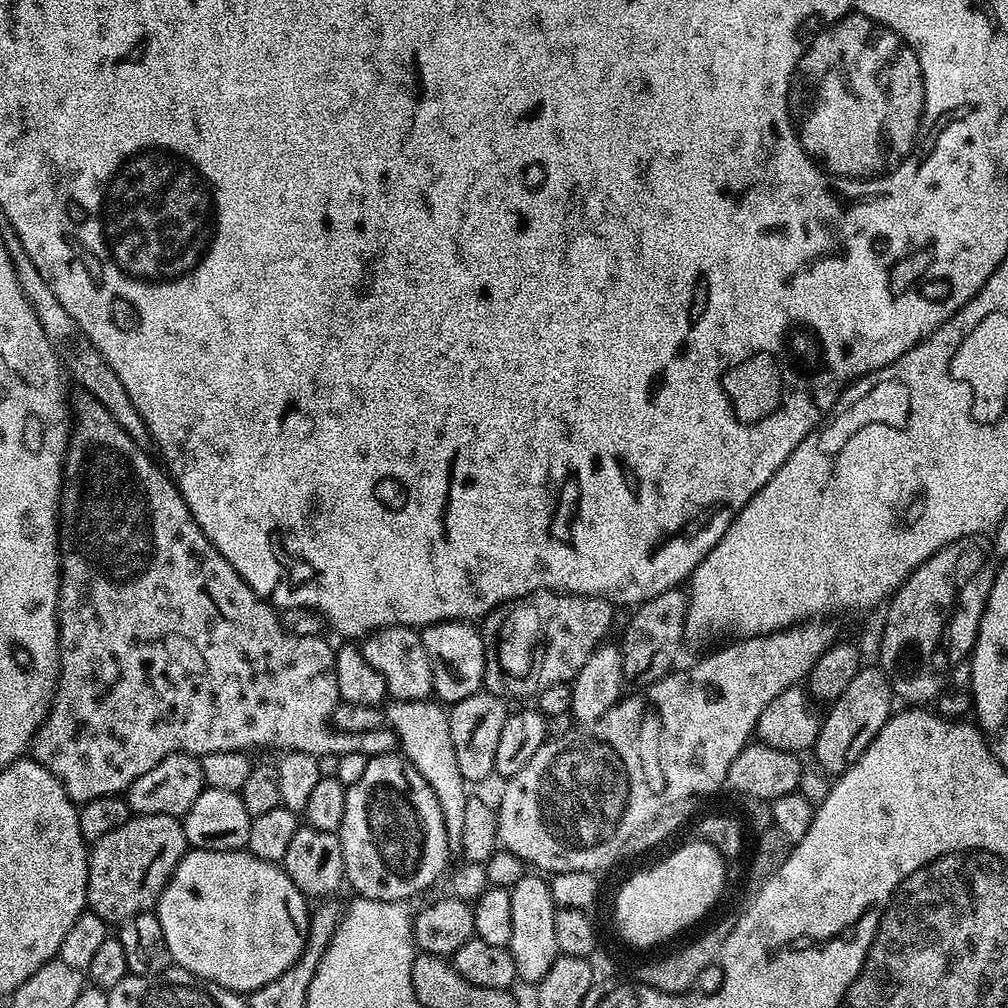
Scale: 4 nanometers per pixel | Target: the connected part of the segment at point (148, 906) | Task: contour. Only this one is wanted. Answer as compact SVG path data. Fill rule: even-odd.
M133 815L125 824L110 830L110 834L91 845L88 857L87 907L107 922L133 920L138 914L153 911L178 862L189 848L183 823L177 817Z

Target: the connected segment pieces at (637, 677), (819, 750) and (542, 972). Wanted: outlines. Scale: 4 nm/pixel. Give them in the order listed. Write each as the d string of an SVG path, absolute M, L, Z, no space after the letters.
M683 587L671 588L654 598L645 600L635 609L624 628L624 637L618 640L622 654L624 678L629 685L638 687L655 686L673 671L680 643L686 640L684 623L688 617L688 592Z
M879 666L861 667L843 694L831 701L829 708L832 709L820 723L814 753L816 752L816 760L821 765L816 764L828 774L845 772L867 750L889 716L893 715L892 700L894 701L894 693L884 669Z
M525 874L510 891L510 910L514 915L507 949L512 953L517 977L521 981L539 982L548 973L550 966L554 966L557 956L561 955L558 938L554 935L557 907L552 897L552 886L543 875Z

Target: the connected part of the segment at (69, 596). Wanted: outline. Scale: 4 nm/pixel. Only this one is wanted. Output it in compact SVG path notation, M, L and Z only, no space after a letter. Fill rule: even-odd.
M84 394L81 397L81 400L75 401L74 404L74 423L72 436L68 439L68 453L64 455L64 487L60 490L60 510L58 513L58 527L60 529L60 607L58 609L58 619L60 621L60 677L56 683L56 693L52 699L52 707L48 710L48 717L32 740L31 759L37 760L39 764L46 766L46 770L50 770L50 774L57 776L73 804L83 806L89 804L94 798L127 793L128 787L138 778L142 778L142 774L146 774L146 770L154 770L154 766L158 766L158 762L162 762L168 756L173 756L176 752L186 752L199 758L218 750L243 752L253 750L252 748L280 748L279 750L284 752L301 751L300 740L311 738L312 727L316 727L321 734L329 731L332 711L341 701L338 678L336 677L336 653L333 645L328 645L323 640L324 636L320 634L312 637L298 637L288 632L281 624L281 617L278 615L277 609L273 608L268 601L258 594L254 594L250 585L236 573L234 566L230 566L230 562L226 562L226 558L222 558L222 554L208 541L206 534L190 514L186 502L181 498L179 490L176 489L176 485L167 471L157 461L156 465L144 453L145 449L136 444L134 438L130 438L130 434L126 434L126 430L122 430L122 426L118 426L118 422L114 422L110 413L93 396ZM224 644L232 644L232 654L228 653L228 648L224 648ZM236 644L248 644L248 648L244 648L244 653L241 656L236 654Z

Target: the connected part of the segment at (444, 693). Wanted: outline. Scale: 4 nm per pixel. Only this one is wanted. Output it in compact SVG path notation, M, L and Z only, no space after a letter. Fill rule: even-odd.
M443 620L427 625L420 632L420 637L432 663L432 690L437 701L451 706L481 691L484 683L484 638L475 623Z

